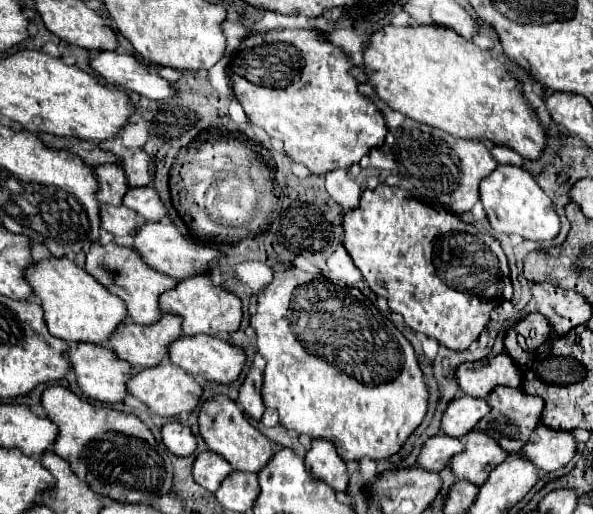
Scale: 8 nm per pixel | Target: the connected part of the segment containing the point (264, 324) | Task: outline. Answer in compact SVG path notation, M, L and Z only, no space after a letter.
M284 270L274 272L274 282L266 286L266 290L258 296L258 312L252 316L250 324L256 328L258 334L258 352L266 360L264 370L264 386L262 386L262 400L268 408L274 408L280 416L280 424L288 430L294 430L298 434L308 434L310 438L322 438L336 446L340 458L346 462L358 462L362 458L370 460L384 460L400 452L400 448L406 444L410 434L422 424L426 412L428 412L428 388L424 384L424 374L418 366L416 354L412 344L402 336L402 332L358 290L358 288L338 288L332 282L326 282L322 278L316 278L304 270Z

